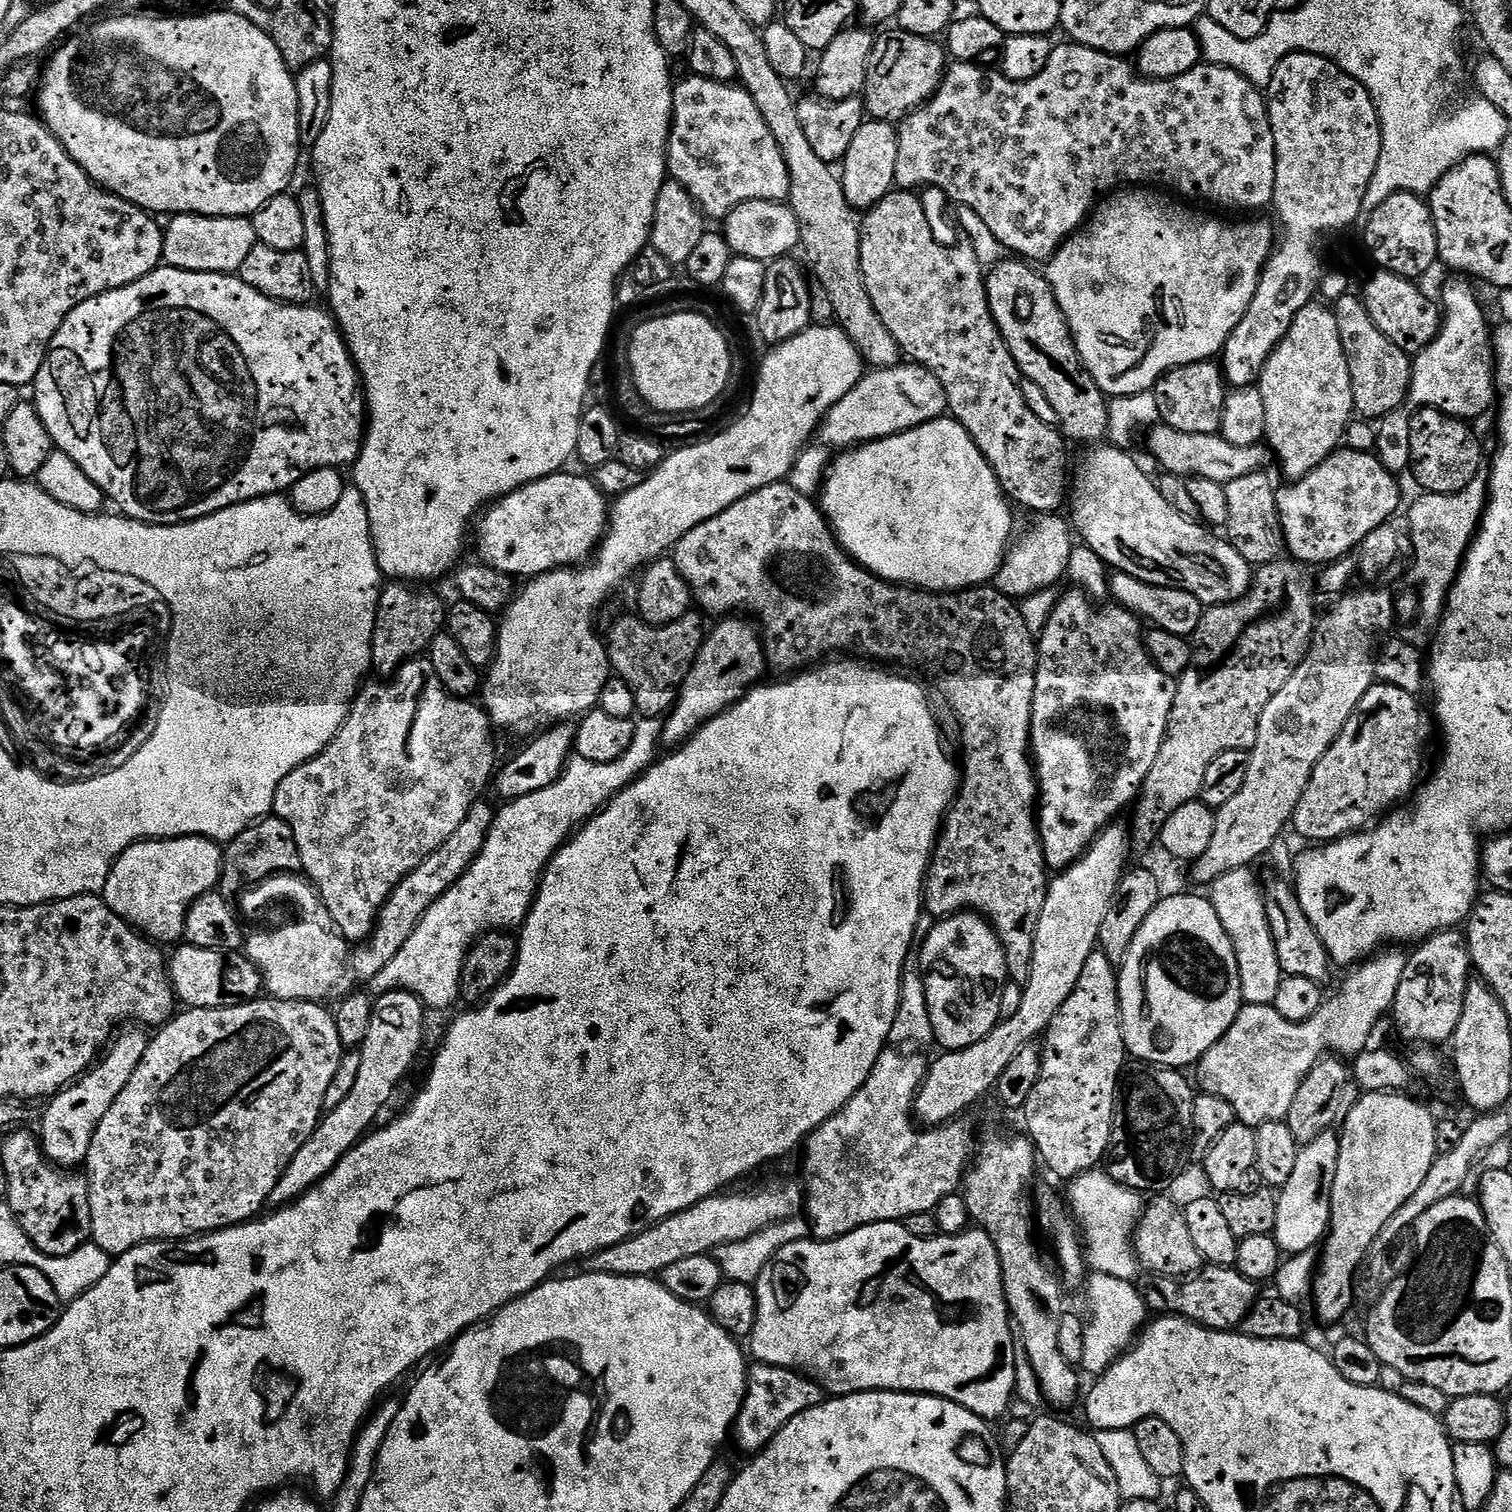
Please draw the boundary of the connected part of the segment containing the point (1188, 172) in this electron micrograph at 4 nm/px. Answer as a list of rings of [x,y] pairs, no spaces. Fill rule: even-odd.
[[[1075,42],[1063,43],[1064,44],[1057,43],[1055,47],[1053,47],[1052,53],[1050,54],[1050,62],[1046,62],[1046,70],[1042,70],[1042,74],[1038,74],[1038,78],[1030,78],[1029,80],[1023,80],[1022,82],[1014,82],[1010,78],[1006,78],[1004,73],[999,70],[993,70],[993,72],[991,72],[988,68],[979,68],[981,65],[976,62],[949,63],[944,74],[944,81],[941,82],[940,88],[932,96],[932,99],[921,108],[917,108],[915,112],[910,113],[905,120],[899,121],[898,166],[896,167],[895,187],[900,190],[920,190],[920,187],[922,187],[923,184],[929,184],[930,187],[937,188],[940,192],[945,192],[945,194],[953,200],[953,205],[974,210],[974,214],[978,214],[978,218],[982,218],[982,222],[986,222],[986,226],[990,226],[990,231],[994,233],[994,238],[998,238],[998,242],[1002,242],[1002,246],[1005,250],[1028,262],[1037,262],[1036,260],[1047,262],[1051,260],[1052,255],[1064,245],[1064,241],[1069,240],[1072,235],[1085,227],[1086,221],[1091,217],[1094,209],[1097,207],[1098,201],[1101,198],[1107,197],[1109,194],[1115,193],[1121,186],[1159,186],[1161,189],[1169,188],[1169,190],[1164,190],[1167,190],[1169,193],[1177,192],[1177,194],[1172,193],[1177,197],[1187,198],[1189,201],[1209,200],[1212,204],[1221,204],[1224,208],[1233,208],[1234,211],[1240,212],[1236,214],[1256,214],[1259,213],[1256,212],[1259,208],[1269,207],[1269,205],[1272,204],[1274,178],[1276,177],[1276,143],[1274,142],[1274,134],[1272,133],[1270,118],[1268,117],[1268,102],[1265,93],[1257,88],[1256,85],[1251,84],[1245,76],[1238,74],[1229,68],[1218,66],[1217,64],[1201,62],[1197,68],[1190,70],[1186,74],[1182,74],[1178,78],[1170,78],[1169,80],[1146,80],[1138,75],[1137,69],[1133,67],[1127,59],[1114,56],[1110,52],[1099,52],[1098,50],[1087,48],[1086,46],[1082,46]]]

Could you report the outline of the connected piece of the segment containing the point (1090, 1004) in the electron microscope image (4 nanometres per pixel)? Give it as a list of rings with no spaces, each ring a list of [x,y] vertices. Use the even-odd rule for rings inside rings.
[[[1094,951],[1082,966],[1078,986],[1062,1002],[1058,1014],[1042,1036],[1042,1070],[1030,1098],[1024,1103],[1022,1115],[1028,1123],[1026,1135],[1036,1149],[1036,1155],[1056,1176],[1071,1182],[1077,1176],[1091,1172],[1105,1159],[1112,1143],[1112,1116],[1116,1113],[1116,1090],[1126,1067],[1124,1031],[1120,1021],[1120,981],[1118,968],[1102,951]]]

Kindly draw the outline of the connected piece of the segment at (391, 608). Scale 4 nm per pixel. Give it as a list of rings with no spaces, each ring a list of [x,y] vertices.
[[[388,582],[380,589],[380,601],[376,603],[376,621],[372,631],[371,667],[381,672],[381,677],[395,677],[396,671],[408,660],[423,657],[435,636],[441,635],[446,624],[446,604],[432,592],[423,592],[423,587],[408,582]]]

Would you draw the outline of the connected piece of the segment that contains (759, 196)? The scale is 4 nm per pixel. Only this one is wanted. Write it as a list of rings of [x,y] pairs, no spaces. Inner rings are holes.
[[[691,74],[685,77],[672,90],[668,176],[689,192],[691,203],[708,218],[716,215],[719,217],[720,207],[731,210],[737,204],[745,204],[747,200],[787,201],[790,174],[786,170],[782,150],[778,150],[778,142],[774,142],[774,134],[770,134],[770,126],[766,126],[762,114],[758,114],[758,106],[754,106],[754,98],[750,98],[743,86],[735,83],[723,84]]]

